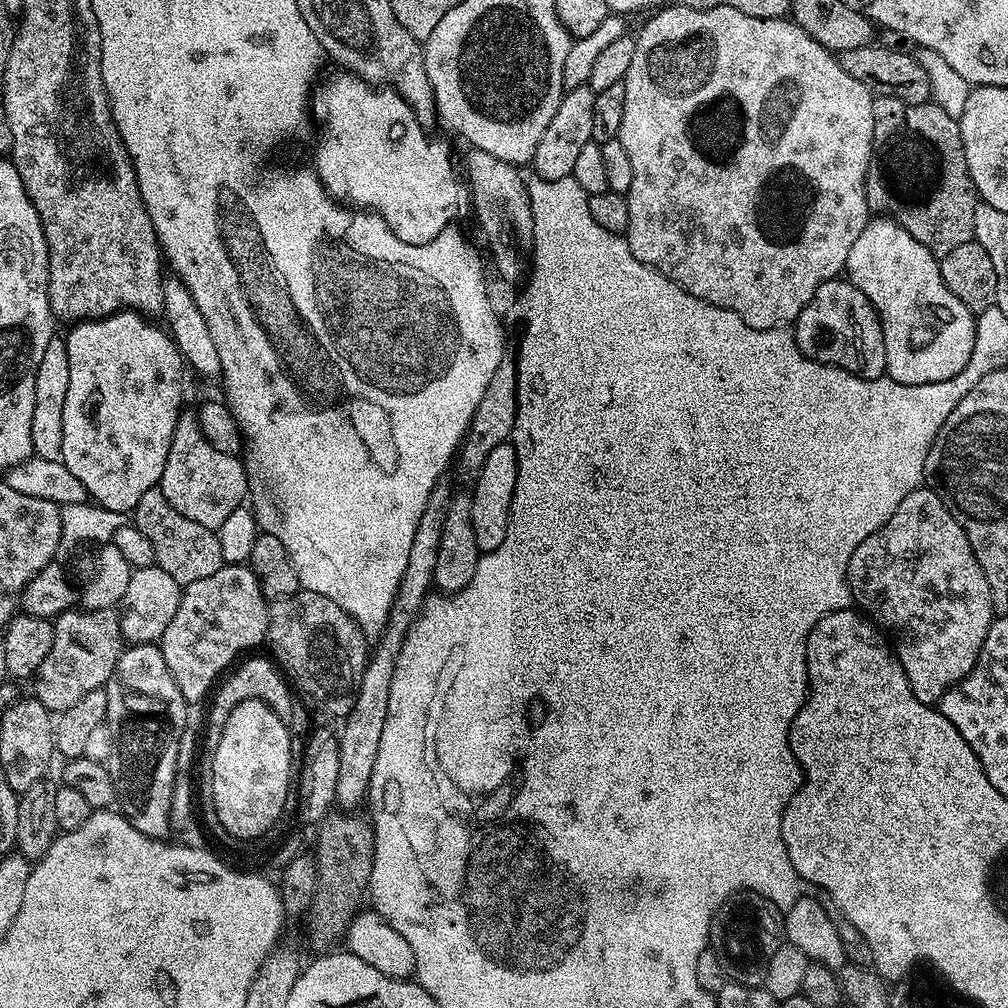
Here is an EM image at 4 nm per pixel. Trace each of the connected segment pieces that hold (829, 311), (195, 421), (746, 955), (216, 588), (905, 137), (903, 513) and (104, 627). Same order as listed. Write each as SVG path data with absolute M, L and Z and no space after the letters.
M847 278L827 280L810 298L794 325L796 345L811 360L846 370L867 380L879 380L887 373L884 325L874 306Z
M184 410L174 426L170 454L166 454L166 470L162 470L158 487L178 514L217 530L234 510L245 503L244 495L249 495L250 481L245 461L240 456L226 454L223 448L210 446L206 434L202 434L199 415Z
M743 891L730 896L714 914L708 943L711 952L718 954L718 962L722 962L724 975L731 983L741 984L749 990L763 985L766 966L770 966L770 958L774 958L774 950L778 950L781 943L776 938L768 941L768 928L775 924L777 927L781 920L781 909L775 908L772 901L759 892Z
M225 563L224 567L218 570L218 574L210 574L210 578L201 578L199 582L183 585L178 611L174 613L174 618L170 618L170 626L166 626L158 643L162 658L166 658L166 670L170 670L174 686L182 690L182 698L189 706L196 706L204 695L207 697L213 691L214 685L221 679L225 669L237 659L235 656L239 652L251 653L259 649L256 647L260 643L265 643L268 634L268 606L269 601L264 599L258 578L247 563Z
M876 96L872 102L872 109L874 110L874 138L872 139L868 173L866 174L866 202L869 213L898 221L908 233L914 238L918 238L918 242L922 242L922 246L926 246L938 258L950 254L950 250L962 246L962 242L970 242L974 238L974 210L978 203L978 197L974 182L970 178L970 170L966 166L966 150L962 146L962 130L959 119L946 114L946 110L942 110L934 102L911 104L910 102L902 102L893 96Z
M921 486L910 494L906 494L906 498L902 498L902 503L890 518L890 522L886 522L886 526L882 526L874 534L870 534L870 538L866 538L866 542L862 542L862 546L858 546L858 550L854 550L854 554L850 554L848 585L852 591L853 601L857 605L860 603L859 607L894 641L896 657L900 659L902 670L910 682L910 690L914 690L914 698L918 698L918 702L933 706L939 705L942 694L946 694L946 690L950 690L959 680L966 678L966 674L970 674L970 670L976 664L978 654L982 650L982 642L994 619L992 591L990 582L986 582L986 574L982 574L982 566L978 566L978 558L970 546L970 538L964 533L964 528L958 526L954 514L950 514L950 510L942 502L942 498L938 498L938 494L931 488Z
M90 608L87 610L69 610L57 616L52 629L54 642L50 642L50 654L38 666L34 683L36 683L35 699L42 702L49 712L59 714L65 712L78 698L90 694L90 690L98 690L107 685L114 674L114 666L126 641L120 629L120 614L116 608Z

